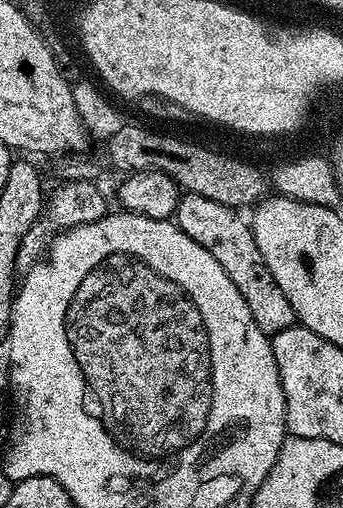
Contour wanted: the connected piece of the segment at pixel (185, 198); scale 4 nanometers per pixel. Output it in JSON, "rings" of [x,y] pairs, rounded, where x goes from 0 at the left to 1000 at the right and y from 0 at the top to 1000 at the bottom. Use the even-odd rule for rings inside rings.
{"rings":[[[536,378],[513,407],[507,437],[545,465],[566,469],[589,492],[612,492],[636,524],[671,539],[671,555],[694,563],[694,579],[706,579],[717,602],[729,602],[729,620],[752,634],[752,650],[784,657],[819,654],[866,636],[857,602],[834,594],[834,579],[822,579],[810,555],[799,555],[799,539],[787,539],[764,492],[752,492],[752,476],[741,476],[732,439],[697,421],[691,411],[615,396],[589,382]]]}

